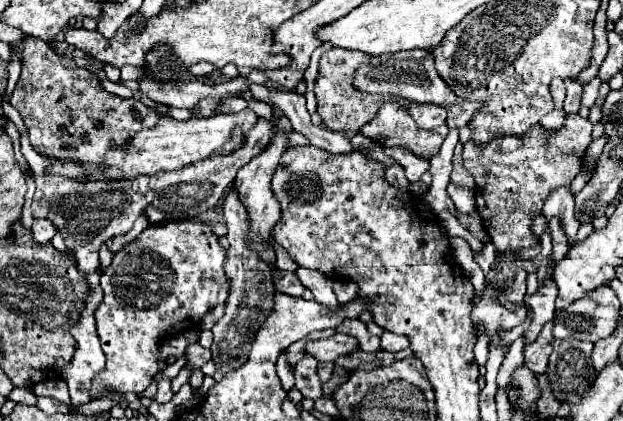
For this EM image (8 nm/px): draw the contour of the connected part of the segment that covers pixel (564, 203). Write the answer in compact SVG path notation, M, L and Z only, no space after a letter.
M559 186L559 190L551 190L551 194L547 196L547 202L543 204L543 214L545 214L545 218L559 216L561 226L565 228L569 242L573 246L575 244L573 238L577 234L579 222L575 220L575 214L573 214L573 192L569 186L565 186L565 188Z

